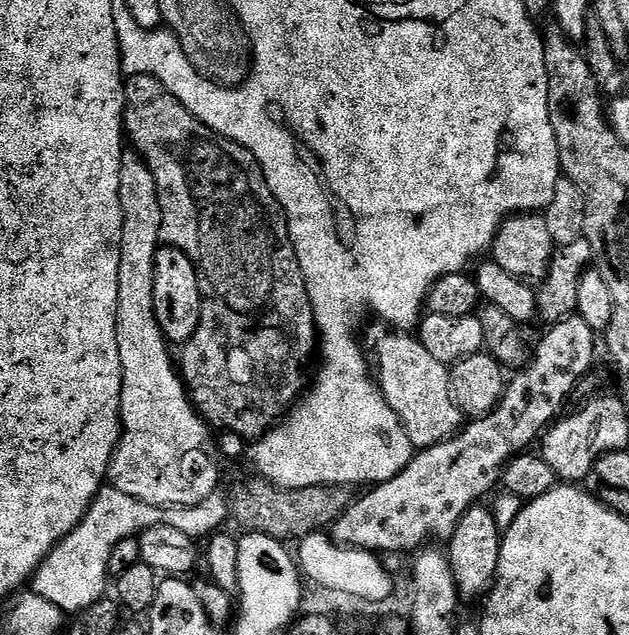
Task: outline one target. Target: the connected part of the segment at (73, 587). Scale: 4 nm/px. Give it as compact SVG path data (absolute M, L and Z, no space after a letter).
M105 485L94 497L80 524L40 562L40 567L30 580L31 590L46 597L46 601L54 601L54 605L58 605L58 609L65 613L84 611L99 599L105 598L104 582L109 582L110 579L110 553L118 541L139 536L140 532L161 525L178 529L191 539L203 540L221 530L225 526L224 518L229 518L229 500L220 498L219 494L211 495L197 507L155 507L146 505L111 485Z

